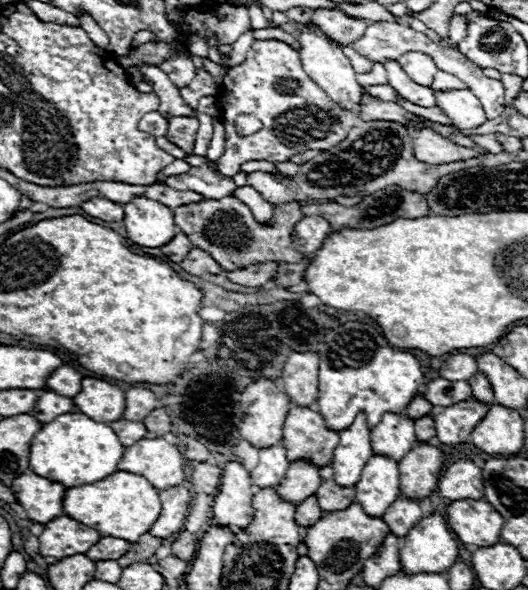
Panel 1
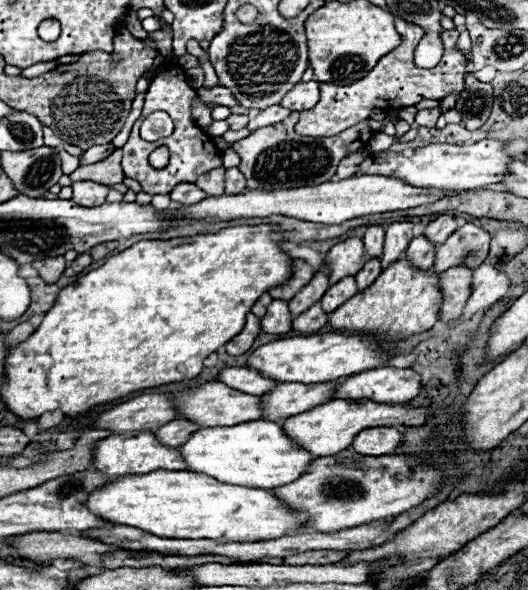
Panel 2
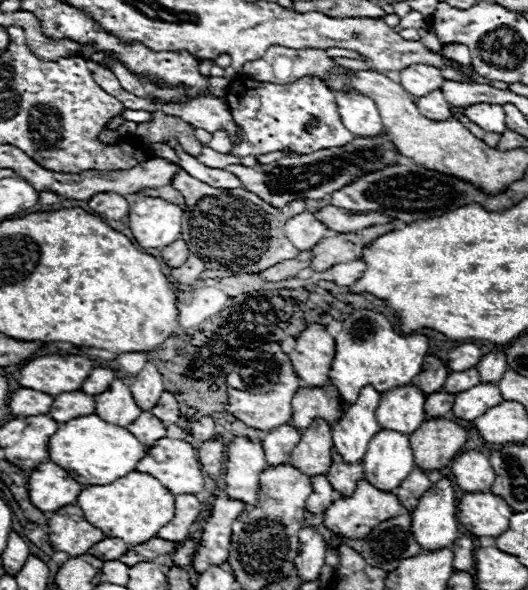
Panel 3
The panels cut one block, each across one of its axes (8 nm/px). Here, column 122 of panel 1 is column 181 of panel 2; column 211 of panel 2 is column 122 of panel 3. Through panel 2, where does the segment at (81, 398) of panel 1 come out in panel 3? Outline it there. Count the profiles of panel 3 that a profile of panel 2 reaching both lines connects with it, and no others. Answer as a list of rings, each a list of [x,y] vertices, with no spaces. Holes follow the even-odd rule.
[[[114,380],[110,388],[98,396],[94,396],[96,402],[96,414],[102,420],[108,420],[118,426],[128,426],[136,416],[140,416],[140,408],[134,402],[134,396],[130,388],[122,380]]]

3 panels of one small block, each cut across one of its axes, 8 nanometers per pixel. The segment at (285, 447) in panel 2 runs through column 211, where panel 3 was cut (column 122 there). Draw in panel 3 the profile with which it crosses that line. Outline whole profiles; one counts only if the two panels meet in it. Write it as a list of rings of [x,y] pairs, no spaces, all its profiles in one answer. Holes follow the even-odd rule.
[[[96,414],[78,416],[58,424],[58,430],[48,438],[48,460],[64,468],[82,486],[110,484],[128,472],[136,470],[136,464],[146,456],[148,448],[142,446],[136,436],[126,428],[110,424]]]

